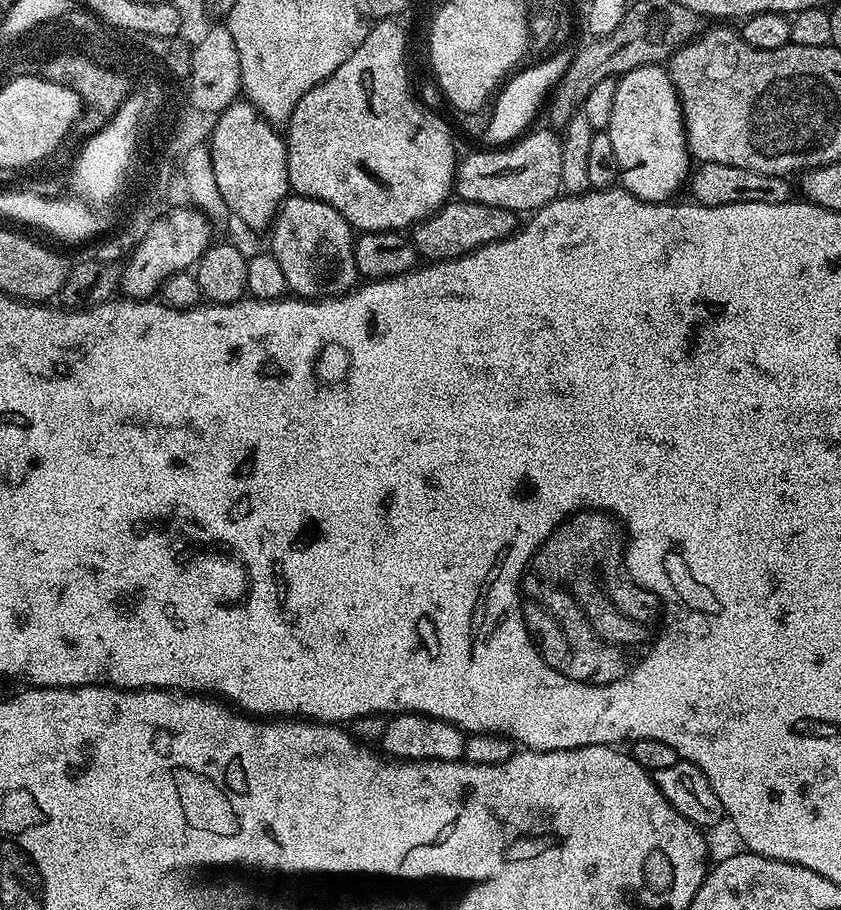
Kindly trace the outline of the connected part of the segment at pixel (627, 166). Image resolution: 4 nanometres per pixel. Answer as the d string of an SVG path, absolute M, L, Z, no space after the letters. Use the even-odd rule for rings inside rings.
M638 66L616 80L614 110L610 110L606 131L618 162L619 187L646 202L671 201L689 175L690 153L684 137L680 96L663 67Z

